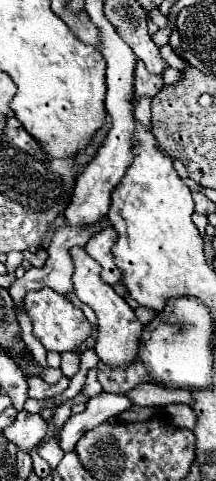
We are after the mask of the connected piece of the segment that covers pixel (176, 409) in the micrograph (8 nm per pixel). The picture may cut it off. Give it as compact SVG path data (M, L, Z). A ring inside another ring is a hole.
M168 405L166 407L168 415L172 417L172 423L178 425L178 427L184 427L184 429L194 429L196 425L196 415L194 411L188 407L188 405Z

